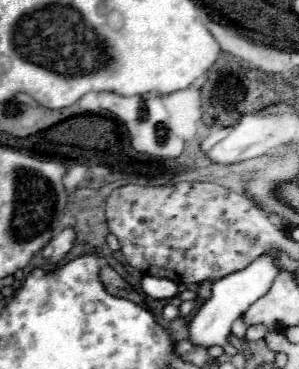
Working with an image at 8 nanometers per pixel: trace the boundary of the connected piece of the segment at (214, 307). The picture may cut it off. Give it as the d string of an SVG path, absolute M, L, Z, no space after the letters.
M264 254L264 256L256 258L248 268L244 268L240 272L232 272L232 274L228 274L222 280L216 280L212 284L212 296L210 296L210 300L204 306L200 306L198 312L192 316L192 322L190 322L190 340L194 344L206 346L206 348L216 346L216 344L228 348L226 338L230 334L232 322L238 316L242 316L258 298L262 298L270 290L270 286L274 282L274 278L278 276L278 272L280 272L280 260L278 260L278 256Z

